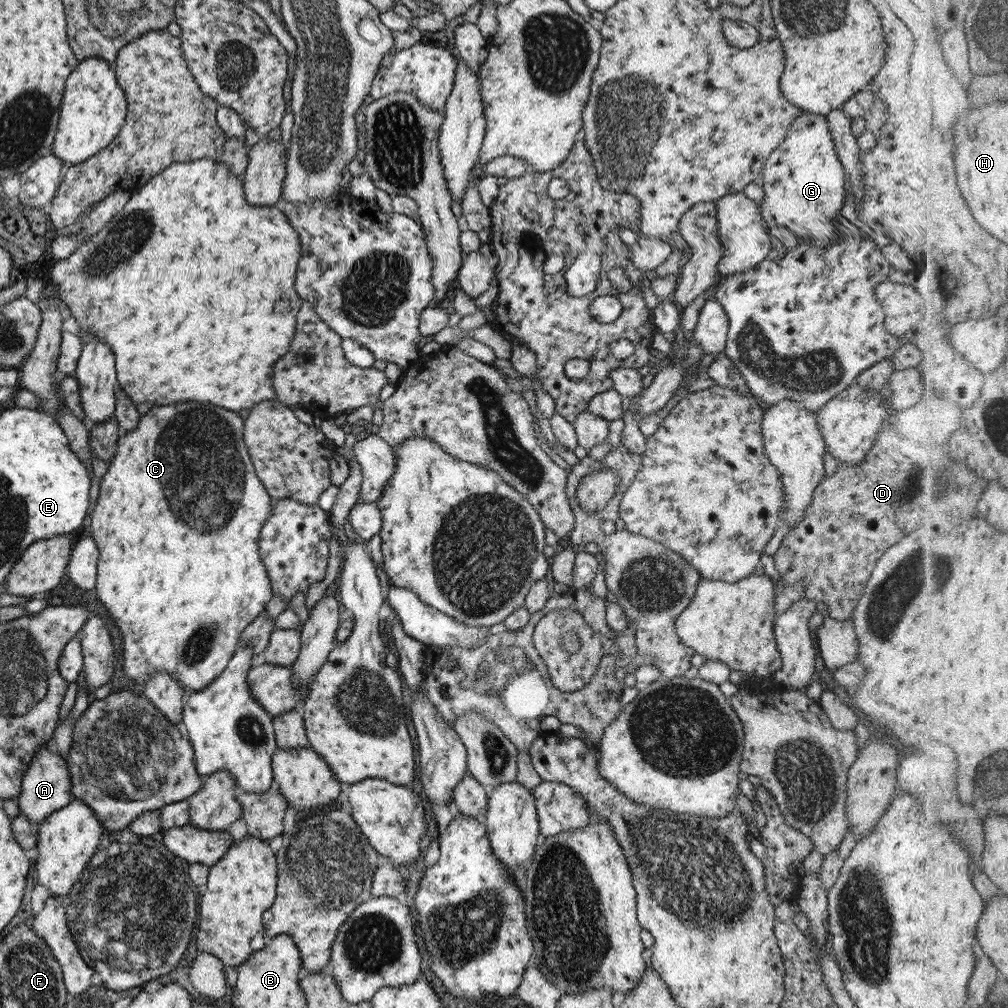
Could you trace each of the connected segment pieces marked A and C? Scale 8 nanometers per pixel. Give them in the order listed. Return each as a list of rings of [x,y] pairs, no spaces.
[[[43,743],[36,748],[36,753],[21,779],[20,791],[15,798],[15,802],[20,809],[19,814],[26,816],[29,824],[37,826],[45,820],[46,816],[59,810],[59,808],[63,808],[72,799],[68,791],[69,788],[70,772],[66,760],[56,750],[51,750],[47,743]]]
[[[179,402],[175,406],[151,406],[149,414],[139,416],[133,430],[123,432],[116,442],[116,451],[109,460],[107,472],[101,479],[92,514],[86,521],[98,548],[94,591],[96,598],[107,609],[121,634],[121,668],[127,680],[145,682],[155,671],[165,671],[184,689],[198,691],[207,686],[227,666],[233,656],[243,629],[264,610],[272,597],[271,583],[258,551],[260,528],[269,516],[273,498],[257,480],[248,450],[244,445],[243,421],[237,412],[215,408],[197,402]]]

